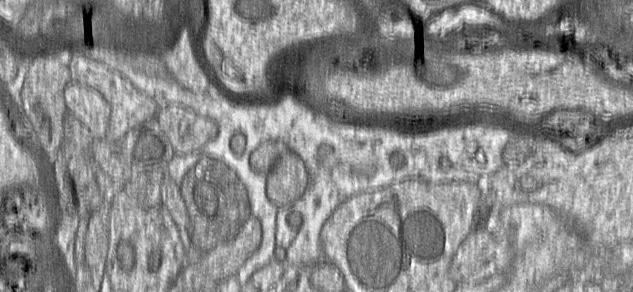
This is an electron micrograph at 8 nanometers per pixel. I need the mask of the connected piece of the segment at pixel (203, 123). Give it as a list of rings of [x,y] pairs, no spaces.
[[[168,106],[159,109],[156,118],[176,153],[191,154],[215,139],[218,135],[217,123],[197,114],[192,108]]]

